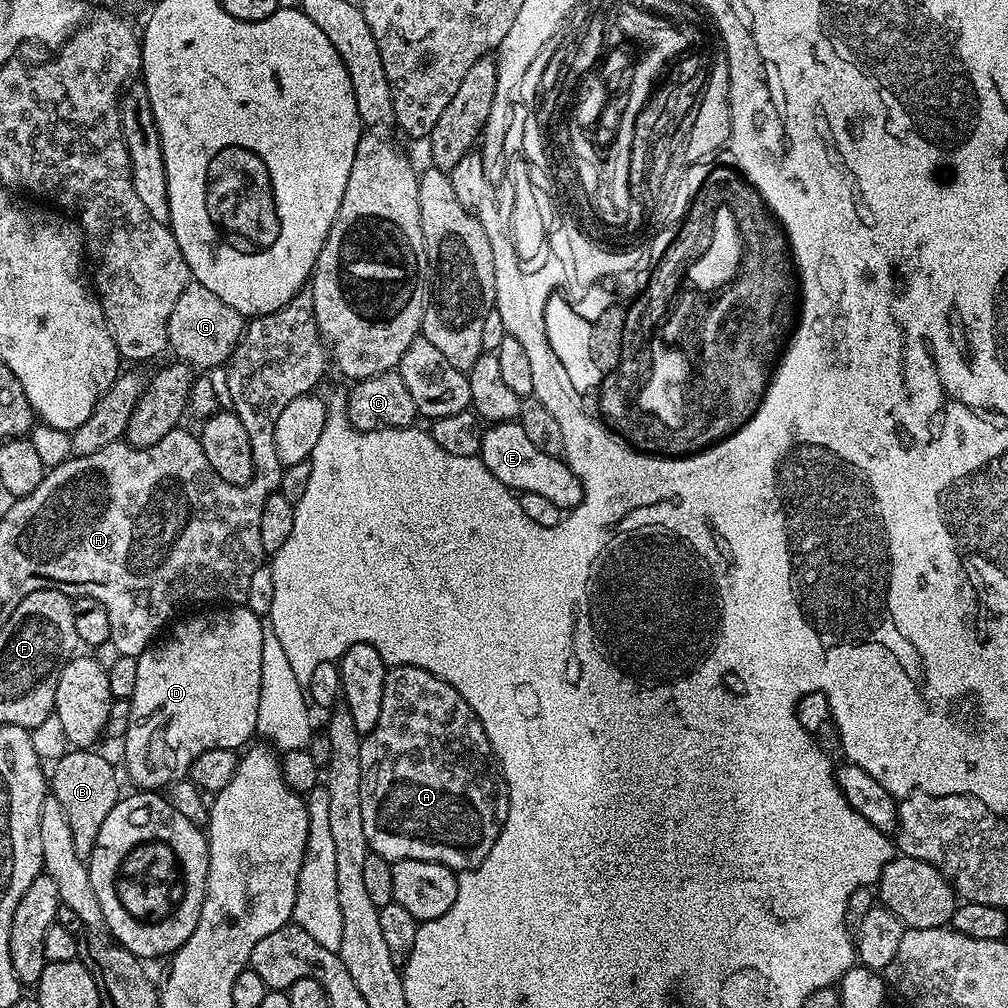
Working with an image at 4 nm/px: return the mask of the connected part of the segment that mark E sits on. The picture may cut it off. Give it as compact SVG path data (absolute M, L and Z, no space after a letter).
M519 422L488 424L483 433L480 461L484 463L486 470L490 470L490 474L494 474L494 478L498 478L498 482L504 484L505 488L516 494L529 492L545 496L561 510L577 508L582 502L584 497L582 482L574 474L567 459L538 450L538 446L534 446L534 442L526 438L526 430L522 430Z

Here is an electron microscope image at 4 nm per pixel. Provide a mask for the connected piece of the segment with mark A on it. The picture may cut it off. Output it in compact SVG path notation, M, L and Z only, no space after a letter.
M398 666L388 668L386 682L382 690L382 714L378 714L378 726L370 730L360 741L360 773L362 774L362 830L366 830L366 842L369 849L378 853L389 862L397 860L425 860L438 862L442 866L455 870L457 873L477 868L484 861L486 854L494 846L502 826L506 822L506 814L510 810L510 786L505 781L503 771L492 753L492 744L486 738L486 730L482 722L474 714L474 710L442 678L422 670L418 666Z

